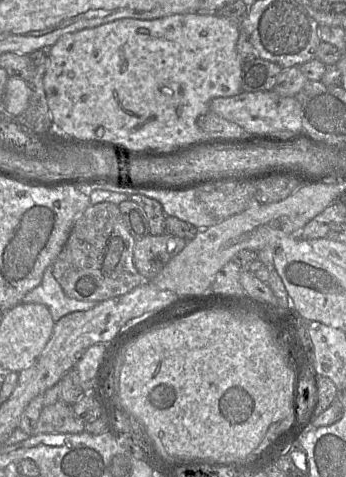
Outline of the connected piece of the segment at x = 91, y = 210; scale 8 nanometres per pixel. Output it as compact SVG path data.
M110 202L90 205L75 222L66 244L52 265L54 278L66 296L80 301L99 303L124 295L144 282L143 277L134 265L133 250L135 242L136 240L126 228L118 205Z

